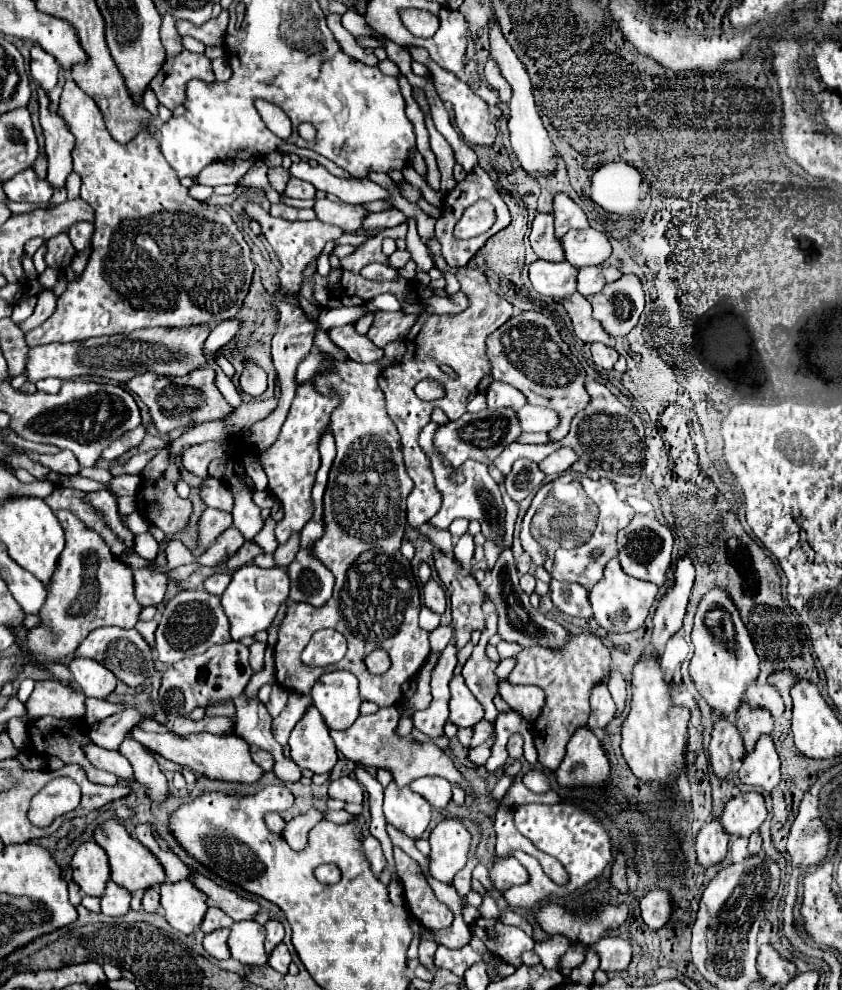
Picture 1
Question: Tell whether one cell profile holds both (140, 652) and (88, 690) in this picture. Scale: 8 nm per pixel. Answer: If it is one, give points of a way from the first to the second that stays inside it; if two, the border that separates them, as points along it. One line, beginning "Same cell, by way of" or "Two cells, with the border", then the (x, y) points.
Two cells, with the border (72, 657), (93, 659), (94, 661), (100, 663), (100, 665), (106, 667), (106, 669), (109, 669), (112, 673), (114, 673), (114, 675), (119, 680)

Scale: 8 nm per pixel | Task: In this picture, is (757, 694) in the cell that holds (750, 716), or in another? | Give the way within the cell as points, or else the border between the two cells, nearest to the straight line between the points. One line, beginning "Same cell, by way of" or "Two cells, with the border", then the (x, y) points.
Two cells, with the border (744, 700), (746, 700), (748, 703), (751, 703), (753, 706), (766, 708), (767, 712), (770, 712), (773, 718)

